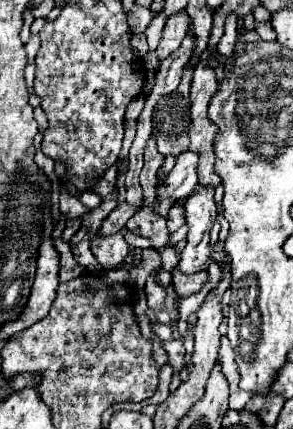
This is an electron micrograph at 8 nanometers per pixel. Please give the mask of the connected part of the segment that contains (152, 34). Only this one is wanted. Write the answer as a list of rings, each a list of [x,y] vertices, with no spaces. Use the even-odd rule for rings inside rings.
[[[155,16],[153,22],[147,26],[145,36],[147,36],[147,42],[149,42],[149,52],[155,52],[155,50],[157,50],[157,44],[159,44],[159,38],[161,38],[161,30],[163,30],[163,24],[165,24],[165,18],[163,18],[163,16]]]

